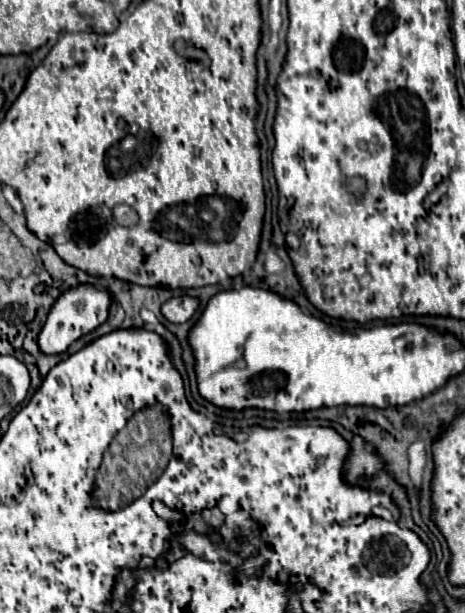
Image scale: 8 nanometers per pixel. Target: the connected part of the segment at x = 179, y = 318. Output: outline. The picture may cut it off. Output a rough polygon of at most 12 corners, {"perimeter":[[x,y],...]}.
{"perimeter":[[190,296],[170,298],[162,304],[168,322],[182,324],[198,308]]}

